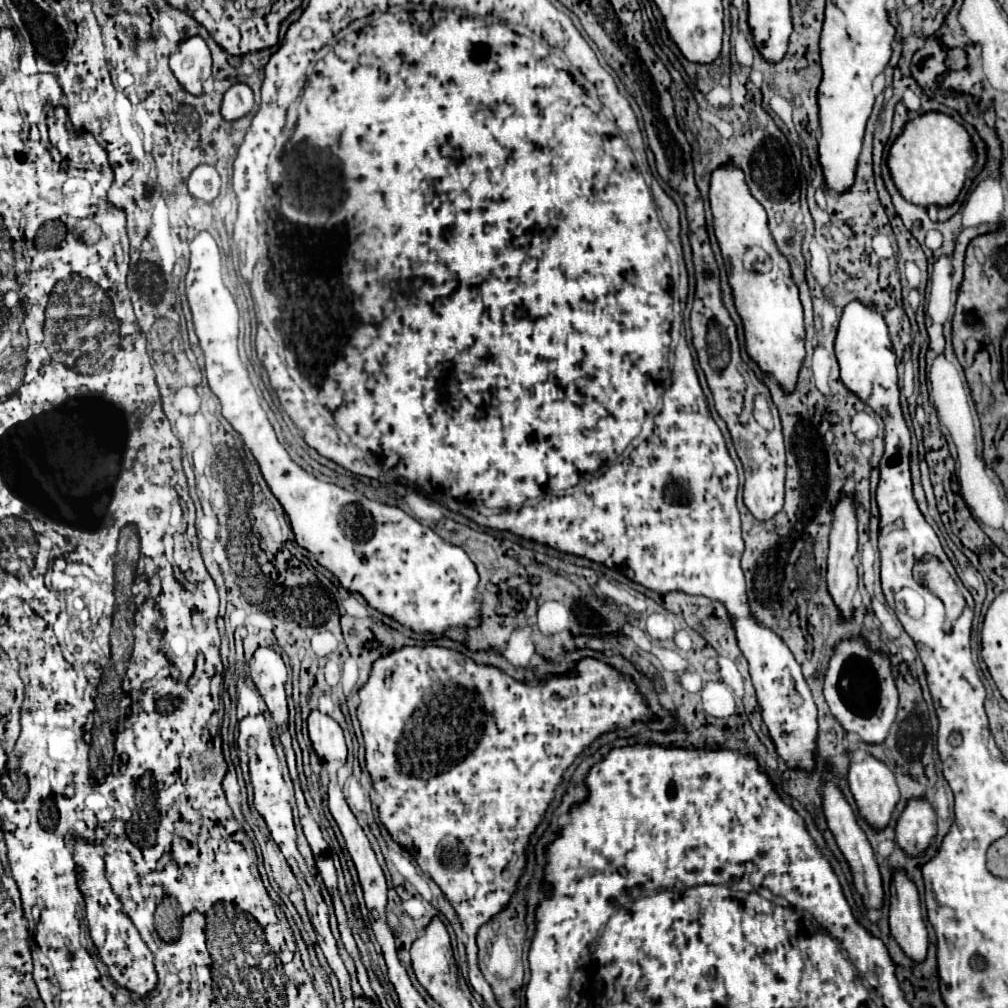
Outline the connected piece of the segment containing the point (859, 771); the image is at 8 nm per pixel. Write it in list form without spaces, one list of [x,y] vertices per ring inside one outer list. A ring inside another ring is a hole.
[[[868,755],[864,761],[850,765],[848,785],[862,817],[874,829],[886,827],[900,799],[894,773],[880,759]]]

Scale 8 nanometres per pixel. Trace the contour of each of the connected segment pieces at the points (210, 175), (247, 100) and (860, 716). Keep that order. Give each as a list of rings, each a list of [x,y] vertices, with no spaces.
[[[198,165],[188,177],[188,191],[200,201],[212,201],[220,191],[220,175],[212,165]]]
[[[236,83],[232,85],[226,93],[224,93],[224,101],[222,101],[222,117],[226,121],[236,121],[240,117],[244,117],[246,113],[250,113],[254,107],[254,97],[252,97],[252,89],[244,83]]]
[[[862,635],[842,639],[834,645],[834,653],[828,663],[824,697],[830,711],[846,731],[858,733],[866,743],[882,743],[896,719],[898,707],[898,691],[892,677],[890,657],[884,651],[874,651]]]

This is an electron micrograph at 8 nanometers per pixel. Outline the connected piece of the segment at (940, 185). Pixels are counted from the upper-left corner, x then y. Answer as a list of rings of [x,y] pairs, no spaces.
[[[936,111],[910,119],[904,127],[904,133],[894,141],[888,155],[888,167],[900,195],[906,201],[922,207],[952,205],[964,189],[968,173],[974,165],[974,143],[966,129],[950,115]]]

